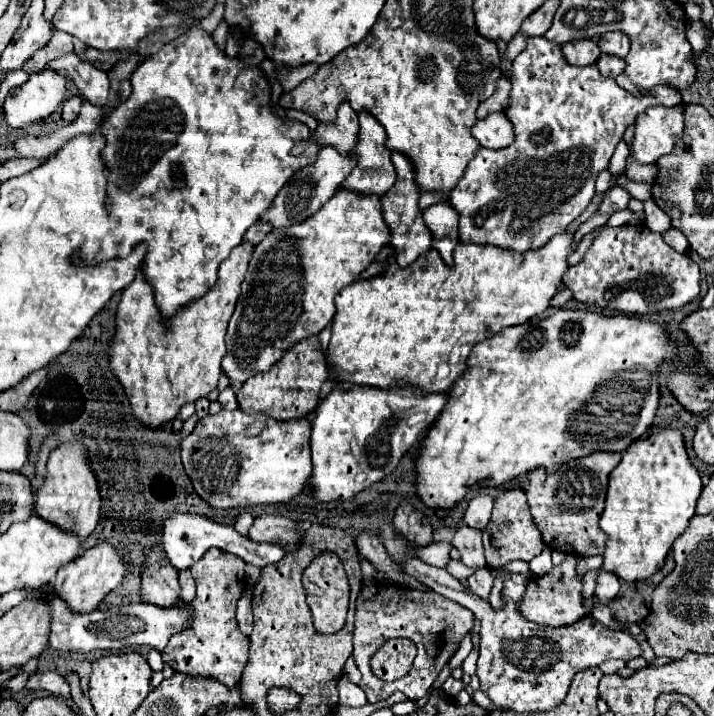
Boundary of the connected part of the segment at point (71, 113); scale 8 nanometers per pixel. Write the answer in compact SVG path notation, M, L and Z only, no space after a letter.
M75 95L75 97L69 97L69 99L63 103L63 109L61 109L63 119L65 119L67 123L71 123L71 121L77 117L81 105L83 105L83 99L81 99L81 97L77 97L77 95Z

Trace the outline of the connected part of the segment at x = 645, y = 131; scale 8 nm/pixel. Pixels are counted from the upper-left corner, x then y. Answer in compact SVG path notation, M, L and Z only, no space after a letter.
M649 107L635 121L635 139L631 143L631 157L641 163L657 163L659 157L669 155L683 137L683 109L677 107Z

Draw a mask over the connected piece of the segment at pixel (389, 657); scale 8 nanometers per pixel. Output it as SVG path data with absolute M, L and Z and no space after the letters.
M389 639L371 659L371 669L385 681L395 681L411 669L417 645L411 639Z

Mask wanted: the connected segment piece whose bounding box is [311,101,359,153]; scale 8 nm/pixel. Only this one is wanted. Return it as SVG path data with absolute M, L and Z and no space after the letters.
M343 101L337 109L335 121L319 123L319 127L311 133L311 139L319 145L335 145L341 153L347 153L355 149L355 143L359 141L359 119L353 111L349 101Z

